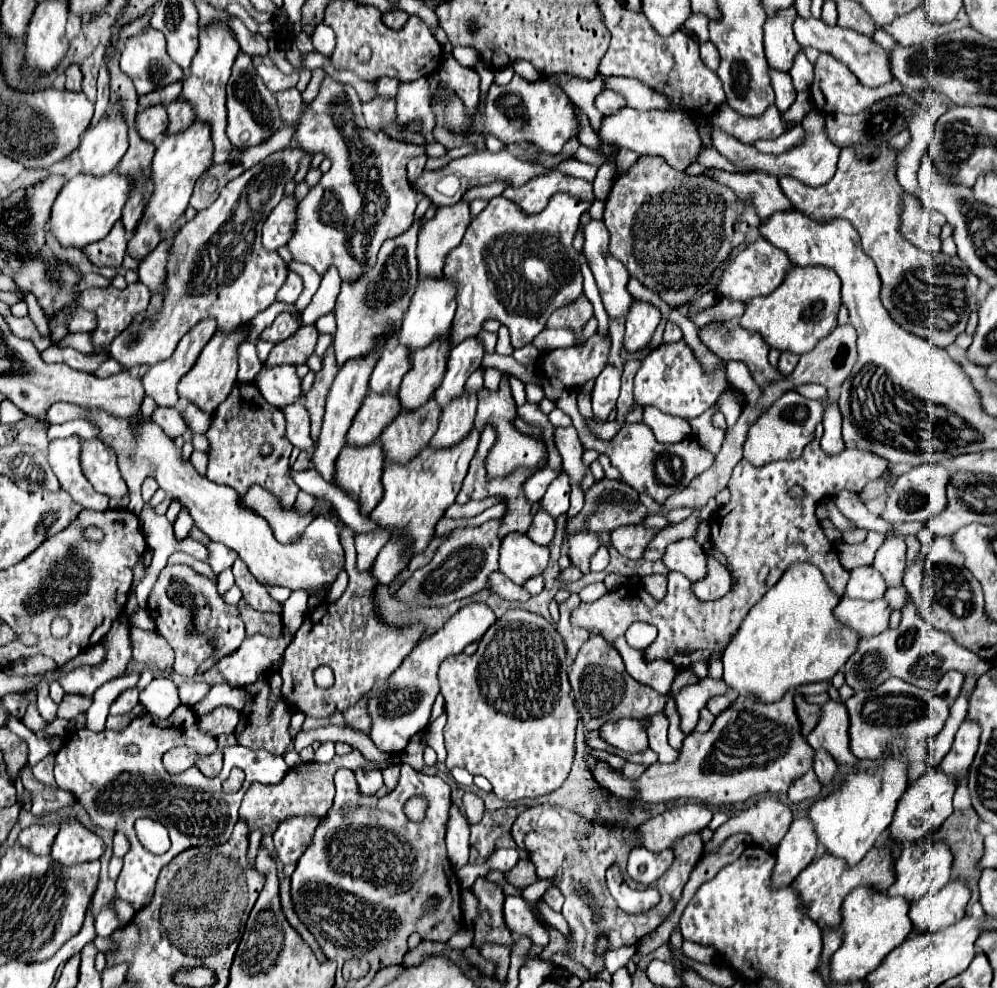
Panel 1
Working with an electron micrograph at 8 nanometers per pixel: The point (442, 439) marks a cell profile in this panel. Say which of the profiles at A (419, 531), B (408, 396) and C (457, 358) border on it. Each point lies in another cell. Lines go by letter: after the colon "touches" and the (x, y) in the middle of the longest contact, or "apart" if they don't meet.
A: touches (453, 445)
B: apart
C: touches (454, 398)

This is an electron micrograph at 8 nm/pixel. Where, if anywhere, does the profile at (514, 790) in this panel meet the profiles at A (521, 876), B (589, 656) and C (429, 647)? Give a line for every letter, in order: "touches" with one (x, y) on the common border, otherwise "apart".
A: apart
B: touches (570, 691)
C: touches (439, 667)

